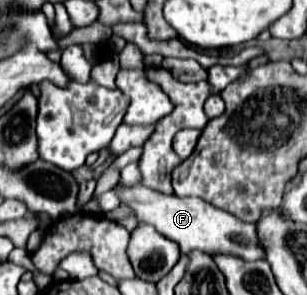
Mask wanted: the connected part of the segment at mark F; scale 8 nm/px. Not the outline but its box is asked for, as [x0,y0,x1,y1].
[114,184,264,260]

